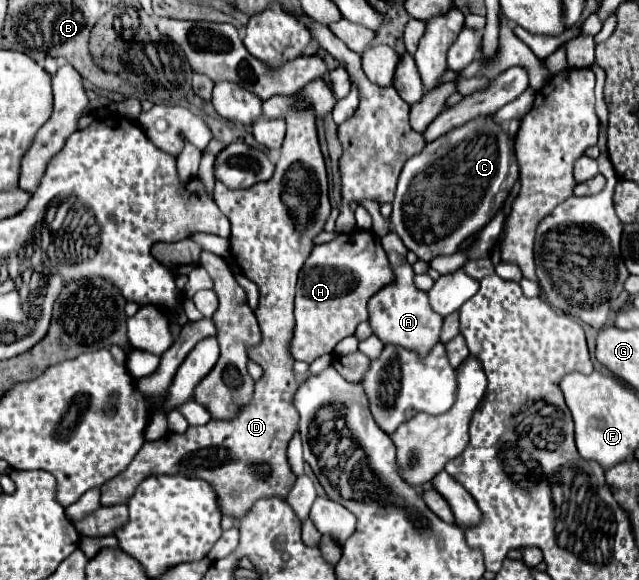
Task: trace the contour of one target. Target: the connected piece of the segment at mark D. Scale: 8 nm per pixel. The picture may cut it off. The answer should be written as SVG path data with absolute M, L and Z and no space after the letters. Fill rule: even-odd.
M295 110L285 114L285 122L287 122L287 136L279 152L275 174L269 182L259 182L257 186L245 190L231 190L223 186L215 176L215 190L213 190L215 204L231 222L231 238L229 238L231 254L237 266L241 268L241 272L251 282L255 282L261 292L259 308L255 316L259 320L263 340L259 346L249 348L249 358L263 368L263 376L259 382L255 382L253 400L247 406L243 406L233 420L211 420L205 426L189 426L185 434L167 434L161 440L145 442L145 446L137 452L133 462L121 474L117 474L117 478L111 478L109 482L105 482L105 486L101 486L101 506L115 506L117 502L127 502L133 496L135 486L145 476L183 474L189 478L209 480L219 496L221 512L241 518L249 512L253 502L261 498L271 498L271 496L285 498L297 480L285 458L287 444L297 432L297 412L293 410L293 394L297 392L297 380L293 376L295 360L289 354L289 342L293 336L293 298L295 298L297 274L313 250L313 238L319 232L323 232L323 226L331 212L331 204L327 194L325 160L317 138L315 114L311 110Z

